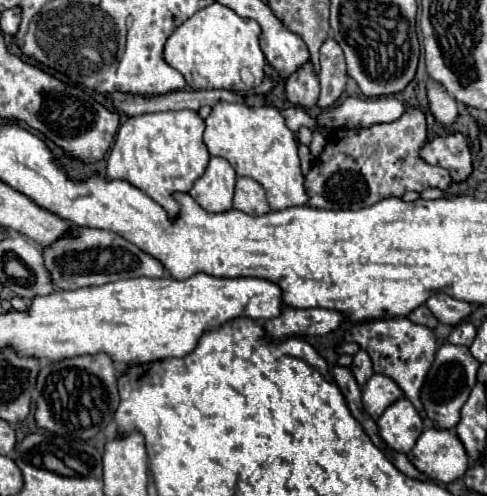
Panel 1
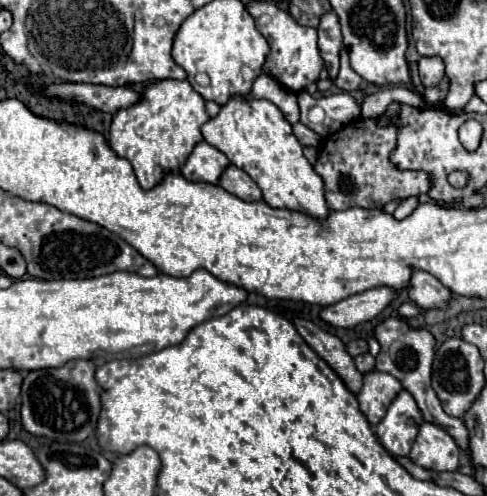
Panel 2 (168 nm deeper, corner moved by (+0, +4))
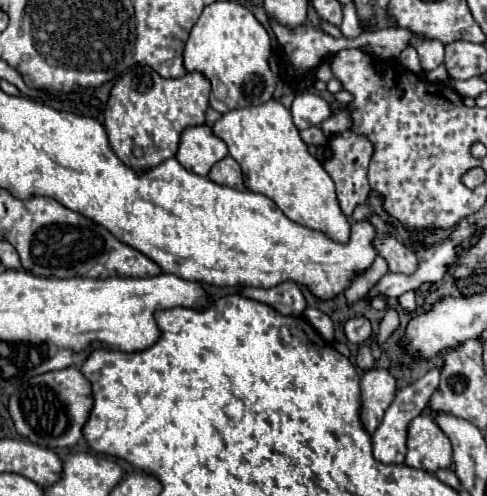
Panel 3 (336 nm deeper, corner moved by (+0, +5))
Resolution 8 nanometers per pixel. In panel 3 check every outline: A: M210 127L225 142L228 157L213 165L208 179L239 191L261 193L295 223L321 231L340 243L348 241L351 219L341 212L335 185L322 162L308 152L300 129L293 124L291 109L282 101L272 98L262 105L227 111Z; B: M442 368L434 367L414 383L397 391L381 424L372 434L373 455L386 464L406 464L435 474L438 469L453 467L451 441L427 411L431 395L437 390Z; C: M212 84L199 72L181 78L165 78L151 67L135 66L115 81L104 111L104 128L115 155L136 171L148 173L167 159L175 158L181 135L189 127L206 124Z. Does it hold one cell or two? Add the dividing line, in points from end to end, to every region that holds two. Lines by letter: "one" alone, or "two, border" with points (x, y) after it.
A: two, border (228, 156), (240, 166), (244, 184), (248, 189)
B: two, border (426, 412), (419, 414), (407, 427), (404, 463)
C: one

